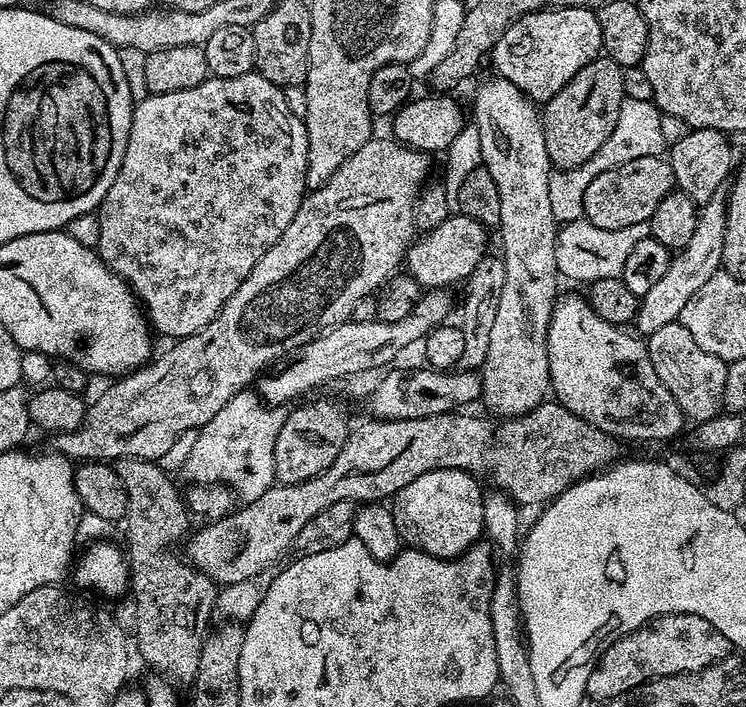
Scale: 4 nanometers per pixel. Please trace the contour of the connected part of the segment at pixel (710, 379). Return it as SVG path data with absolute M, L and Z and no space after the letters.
M679 322L654 330L654 334L646 337L646 343L650 362L654 362L658 378L662 378L666 390L674 394L674 402L678 402L689 421L699 422L721 415L728 369L728 364L722 358L706 354L706 350L702 350L702 346L694 342L690 330L686 330L686 326Z

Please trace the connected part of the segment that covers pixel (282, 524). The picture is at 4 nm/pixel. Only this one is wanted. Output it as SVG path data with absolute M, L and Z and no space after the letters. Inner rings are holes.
M545 402L539 404L534 410L530 410L524 416L513 416L511 418L504 418L499 421L500 424L495 428L491 424L491 419L483 420L480 416L464 416L463 411L457 410L454 412L447 412L441 416L431 416L430 418L410 418L409 420L382 420L379 418L368 418L365 424L360 424L351 429L348 434L348 440L342 446L342 450L338 450L338 458L334 458L334 462L330 462L330 466L326 470L322 470L322 474L314 474L314 478L306 478L306 482L298 482L297 484L273 484L270 490L266 490L266 494L262 494L262 498L254 498L253 500L241 503L239 507L228 513L221 520L205 523L205 528L200 528L191 533L187 537L186 545L188 544L187 559L196 567L202 574L206 574L216 585L223 586L225 584L233 584L234 582L246 582L250 578L254 578L258 574L262 574L262 570L269 568L271 564L280 564L287 552L290 552L294 538L298 538L298 533L301 532L302 526L306 526L306 522L310 522L310 518L314 518L314 514L322 514L322 510L326 510L326 506L334 506L334 502L346 502L347 500L353 502L384 502L396 495L402 490L402 486L406 486L414 480L414 478L422 474L434 470L435 468L457 468L463 472L471 472L473 474L481 474L485 472L486 475L492 476L492 480L497 489L501 492L507 493L509 499L516 502L517 505L524 506L524 504L540 504L539 506L547 505L549 502L556 499L560 493L564 492L571 486L577 484L578 481L584 479L585 476L593 475L619 461L622 453L620 453L621 441L617 437L603 432L600 428L595 428L590 422L586 422L582 418L578 418L578 414L570 414L570 410L566 410L566 406L555 402Z

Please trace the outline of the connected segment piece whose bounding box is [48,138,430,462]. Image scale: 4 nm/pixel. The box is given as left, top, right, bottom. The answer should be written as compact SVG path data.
M394 138L387 139L367 140L359 150L346 158L346 162L342 162L342 166L338 166L338 170L334 170L334 174L330 174L330 178L321 188L313 188L305 195L304 201L298 206L298 214L294 214L294 218L290 218L290 226L286 226L286 230L282 230L282 238L278 238L278 242L274 242L274 246L270 246L270 250L266 250L266 254L262 254L262 258L254 266L254 270L250 270L250 274L244 279L242 286L238 286L238 290L234 290L234 294L230 294L226 306L222 306L220 313L209 324L202 326L202 330L198 330L194 334L179 337L173 343L176 345L165 356L158 357L159 355L157 355L151 362L135 369L131 374L113 379L109 383L112 385L93 404L91 401L87 405L82 426L73 432L53 433L49 437L49 449L73 462L115 462L124 460L127 456L140 460L163 461L163 456L179 442L180 436L186 435L188 431L191 433L193 430L199 430L206 422L210 422L210 418L214 418L214 414L218 414L218 410L222 410L222 406L226 406L226 402L230 402L230 398L234 398L234 394L245 391L251 385L248 383L252 379L253 383L258 374L265 371L266 366L275 365L281 358L295 352L303 344L309 344L315 336L322 335L334 325L347 324L352 319L354 305L361 298L373 295L399 269L396 268L399 264L401 267L408 245L412 243L418 232L416 199L420 196L426 181L429 179L427 176L430 156L427 152L418 152L414 148L407 148L406 145L399 144Z

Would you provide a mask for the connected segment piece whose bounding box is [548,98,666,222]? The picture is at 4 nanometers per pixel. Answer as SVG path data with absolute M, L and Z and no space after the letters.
M626 98L622 102L622 110L618 114L618 122L614 126L610 138L606 138L606 142L602 142L602 146L598 146L594 158L582 162L582 166L561 168L549 175L550 206L557 221L567 222L583 217L586 186L590 186L590 182L594 182L594 178L598 178L598 174L602 174L602 170L610 170L622 162L630 162L630 158L664 156L666 141L662 134L661 117L660 109L652 100L638 102L638 98Z

